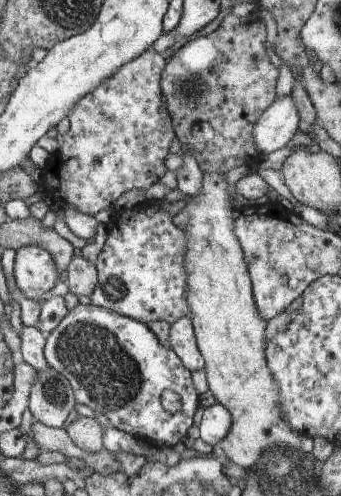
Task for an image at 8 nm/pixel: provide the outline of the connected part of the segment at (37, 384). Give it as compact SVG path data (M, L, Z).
M48 369L38 372L29 393L29 406L34 420L52 428L61 428L70 411L74 409L73 386L58 370Z

